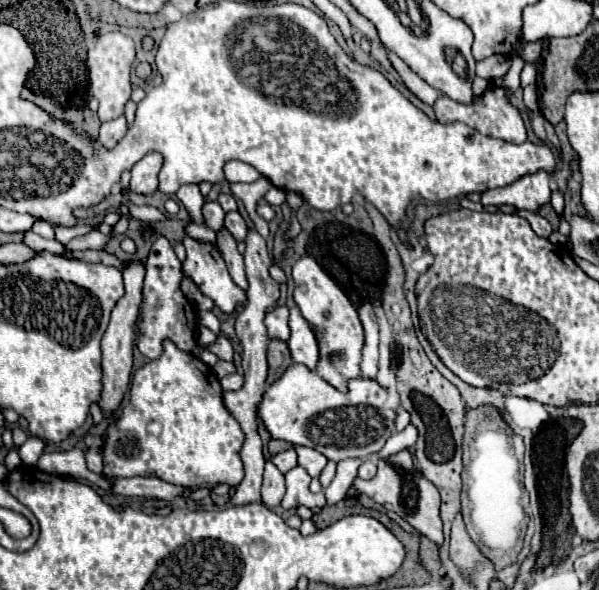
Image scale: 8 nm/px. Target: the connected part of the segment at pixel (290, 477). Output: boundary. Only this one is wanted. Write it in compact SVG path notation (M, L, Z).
M296 465L294 469L290 469L286 473L286 495L282 501L284 509L296 509L298 505L306 505L306 507L324 507L326 498L320 493L310 493L308 485L310 485L312 477L306 473L304 467Z

